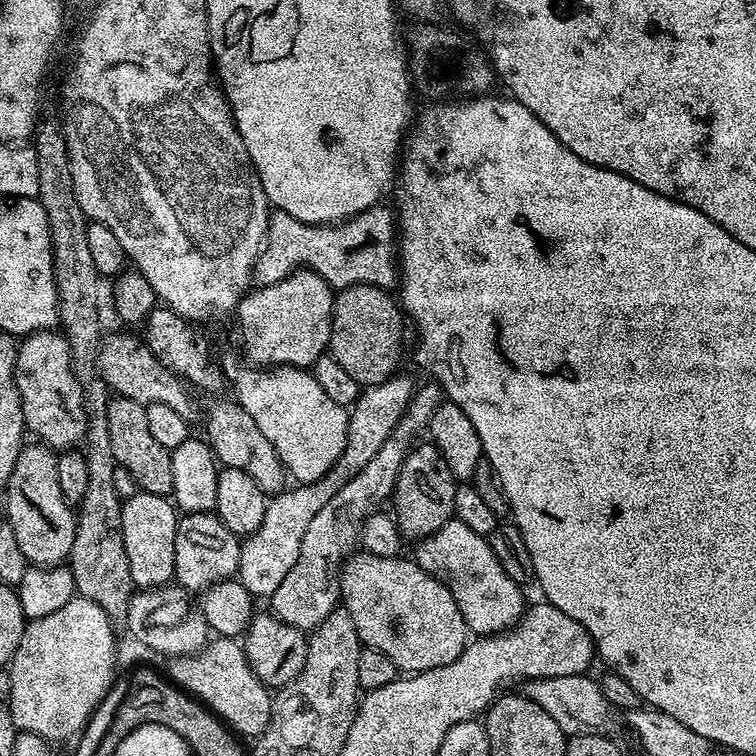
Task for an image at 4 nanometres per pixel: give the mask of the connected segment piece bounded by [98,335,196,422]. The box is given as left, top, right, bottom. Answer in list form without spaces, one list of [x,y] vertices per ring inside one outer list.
[[[105,335],[100,341],[98,370],[108,383],[109,389],[117,397],[125,396],[145,406],[162,402],[162,406],[170,406],[177,414],[182,414],[182,418],[190,422],[195,421],[196,404],[188,393],[189,385],[175,372],[164,366],[139,335]]]

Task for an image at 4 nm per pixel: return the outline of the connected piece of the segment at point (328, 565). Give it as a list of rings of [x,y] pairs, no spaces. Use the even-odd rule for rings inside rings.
[[[424,388],[421,392],[419,389],[415,393],[410,405],[411,414],[405,415],[392,436],[372,453],[364,469],[353,480],[346,481],[342,490],[338,490],[338,494],[334,494],[334,498],[330,498],[330,502],[310,518],[306,538],[302,538],[302,550],[298,550],[298,562],[290,566],[290,574],[286,574],[282,586],[278,586],[270,598],[271,611],[282,622],[301,630],[315,630],[331,612],[337,611],[342,565],[353,555],[355,548],[352,547],[361,543],[361,525],[370,515],[372,499],[393,495],[400,468],[414,444],[412,435],[427,429],[433,412],[441,403],[441,393],[432,388]]]

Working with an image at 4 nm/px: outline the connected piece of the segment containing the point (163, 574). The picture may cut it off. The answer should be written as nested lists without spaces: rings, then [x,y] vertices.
[[[133,491],[133,496],[123,501],[122,538],[126,542],[126,558],[130,562],[130,574],[133,585],[137,589],[161,588],[167,585],[176,575],[174,570],[174,534],[178,519],[177,509],[167,496],[150,494],[149,492]]]

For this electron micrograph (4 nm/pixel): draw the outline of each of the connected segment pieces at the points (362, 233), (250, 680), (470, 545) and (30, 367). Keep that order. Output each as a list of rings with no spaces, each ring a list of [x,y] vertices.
[[[385,206],[368,208],[357,216],[349,216],[337,224],[307,224],[290,214],[279,210],[273,211],[268,225],[268,238],[260,252],[256,265],[252,267],[251,283],[258,288],[274,286],[274,282],[282,282],[291,272],[304,269],[316,272],[333,290],[369,284],[379,288],[391,289],[398,280],[398,220]]]
[[[215,637],[197,654],[173,657],[169,664],[169,679],[211,708],[234,732],[258,738],[268,728],[272,717],[271,691],[254,675],[239,641]]]
[[[453,518],[433,536],[423,537],[419,544],[420,567],[441,580],[450,594],[454,594],[454,602],[458,602],[458,608],[462,610],[462,618],[468,623],[469,633],[483,637],[505,632],[524,615],[526,602],[520,593],[523,592],[521,585],[516,584],[506,570],[502,570],[502,562],[498,562],[487,539],[474,534],[470,526]]]
[[[56,330],[31,332],[19,341],[16,350],[16,385],[22,398],[24,419],[29,433],[36,434],[35,439],[47,444],[53,450],[68,450],[85,439],[88,431],[88,411],[84,408],[84,388],[79,385],[75,371],[72,369],[72,358],[68,351],[65,337]]]

